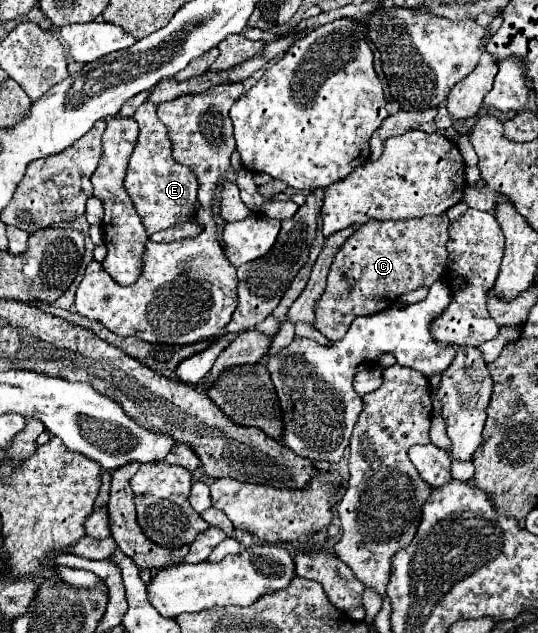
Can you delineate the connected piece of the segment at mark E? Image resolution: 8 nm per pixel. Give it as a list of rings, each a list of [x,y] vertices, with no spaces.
[[[143,102],[135,116],[139,124],[139,138],[133,148],[133,154],[129,158],[129,166],[125,172],[123,186],[135,206],[135,212],[139,214],[147,236],[171,228],[179,222],[187,222],[195,216],[195,202],[197,202],[197,178],[195,174],[183,166],[177,164],[171,156],[173,144],[167,138],[167,128],[157,118],[157,106],[151,102]]]

